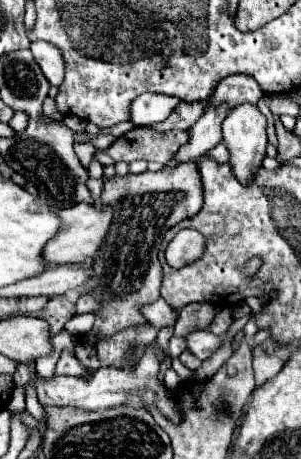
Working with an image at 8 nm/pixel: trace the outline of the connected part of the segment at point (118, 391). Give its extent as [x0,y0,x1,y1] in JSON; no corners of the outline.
[36,346,182,424]

